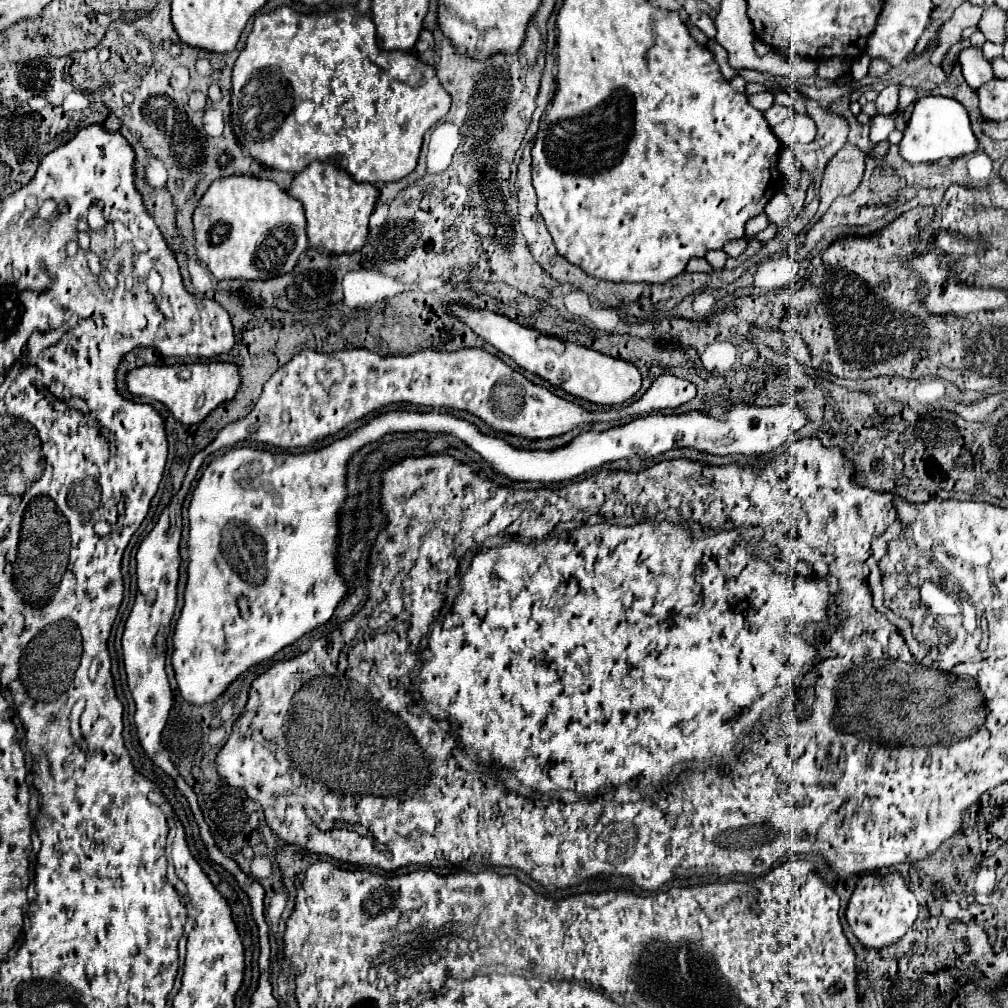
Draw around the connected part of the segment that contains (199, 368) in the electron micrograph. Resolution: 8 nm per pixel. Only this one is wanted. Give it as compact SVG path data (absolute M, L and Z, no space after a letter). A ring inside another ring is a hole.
M194 362L194 364L174 364L174 366L142 366L128 374L128 390L134 396L146 396L152 400L158 400L168 406L172 416L190 426L202 422L216 406L220 406L226 400L232 400L236 396L236 390L240 386L238 368L234 364L226 362ZM182 366L190 366L190 378L182 380L178 378L178 370Z

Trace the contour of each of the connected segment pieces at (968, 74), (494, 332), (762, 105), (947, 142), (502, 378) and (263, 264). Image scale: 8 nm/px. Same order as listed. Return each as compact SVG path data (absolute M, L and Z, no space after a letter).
M968 46L960 52L960 64L962 64L962 74L966 82L974 90L994 78L992 64L982 56L982 50L976 46Z
M450 306L452 314L456 314L458 318L462 318L472 330L476 330L478 336L482 336L486 342L490 342L492 346L496 346L500 352L508 354L520 368L534 372L538 376L542 376L544 380L548 380L554 386L560 386L564 392L584 398L588 402L600 404L600 406L616 406L616 404L624 404L626 400L630 400L642 386L642 374L640 370L620 358L612 358L602 352L590 350L586 346L578 346L574 342L566 342L564 352L558 354L554 350L540 350L538 346L538 338L540 332L520 326L518 322L496 314L496 312L488 312L488 310L470 310L464 306Z
M760 92L760 94L752 94L752 96L748 96L748 102L756 108L756 110L760 110L760 112L766 112L770 106L772 106L772 102L774 102L774 96L772 96L772 92Z
M924 96L914 104L908 128L900 142L900 154L908 164L936 162L940 158L958 158L976 152L978 138L972 132L968 110L954 98L946 96Z
M348 348L332 354L322 354L314 350L302 350L296 354L288 364L278 368L270 380L264 384L262 394L252 408L252 412L236 420L234 424L224 426L216 440L204 448L204 458L220 448L230 448L236 442L242 440L258 440L266 442L272 446L280 448L300 448L300 446L310 446L318 440L324 440L326 436L332 436L346 428L350 422L360 420L368 416L370 412L376 412L384 408L386 404L392 402L408 402L416 406L430 406L430 408L456 408L470 412L484 420L488 426L494 430L500 430L504 434L520 436L526 440L542 440L542 438L554 438L562 436L570 430L574 430L578 424L586 422L608 422L608 420L618 420L618 418L636 418L650 414L654 410L662 408L678 408L680 404L690 402L696 396L696 386L688 380L664 374L654 380L654 384L644 392L644 396L628 406L622 406L618 410L602 410L602 412L586 412L574 402L568 402L556 394L552 394L548 388L538 386L530 380L526 380L520 372L516 372L512 366L508 366L502 358L486 352L486 350L460 350L460 352L434 352L434 350L420 350L416 354L408 356L378 356L376 352L370 352L366 348Z
M228 176L210 184L192 214L194 248L198 258L218 280L266 280L292 272L298 256L306 250L306 220L302 204L282 190L276 182L256 176Z

